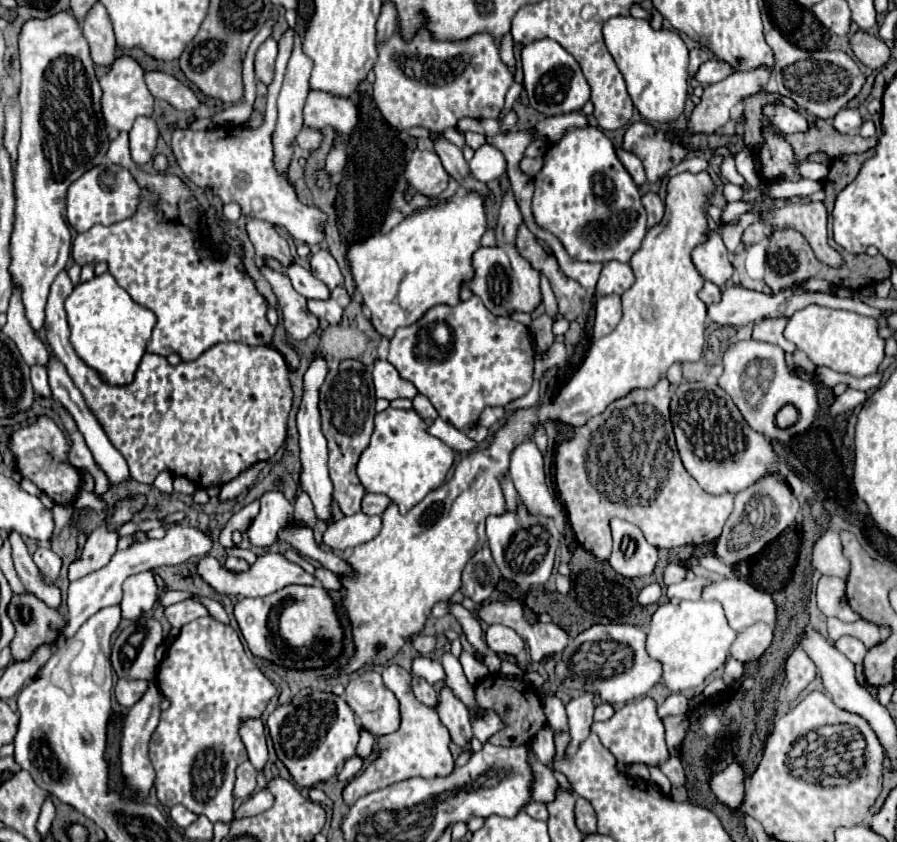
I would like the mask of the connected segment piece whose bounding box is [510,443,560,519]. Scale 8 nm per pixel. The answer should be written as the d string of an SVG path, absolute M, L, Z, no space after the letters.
M522 443L510 459L510 479L530 515L556 517L560 509L546 485L544 463L536 443Z

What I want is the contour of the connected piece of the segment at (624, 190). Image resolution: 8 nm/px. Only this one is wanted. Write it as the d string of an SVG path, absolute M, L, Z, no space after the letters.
M596 127L574 129L568 131L558 143L550 145L544 157L544 167L534 177L534 187L536 191L532 199L532 211L536 223L542 229L554 233L572 259L586 263L594 263L594 261L606 263L616 259L628 263L630 257L640 249L646 235L646 215L640 203L640 191L636 183L632 183L632 177L628 175L624 165L620 163L614 145L600 129Z

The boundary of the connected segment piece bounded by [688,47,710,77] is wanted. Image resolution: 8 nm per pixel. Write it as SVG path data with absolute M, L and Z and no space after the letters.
M698 47L698 49L692 49L690 51L690 65L688 65L688 73L690 77L694 77L694 73L700 69L702 63L706 63L710 57L708 57L708 51L704 47Z

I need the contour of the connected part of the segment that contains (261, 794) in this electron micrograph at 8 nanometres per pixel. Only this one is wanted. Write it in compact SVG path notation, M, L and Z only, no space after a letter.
M262 789L262 791L258 791L258 793L250 795L246 801L242 801L242 805L234 811L232 821L236 821L236 819L244 819L244 817L250 817L250 815L258 815L258 813L270 809L272 803L274 803L272 793L266 791L266 789Z

